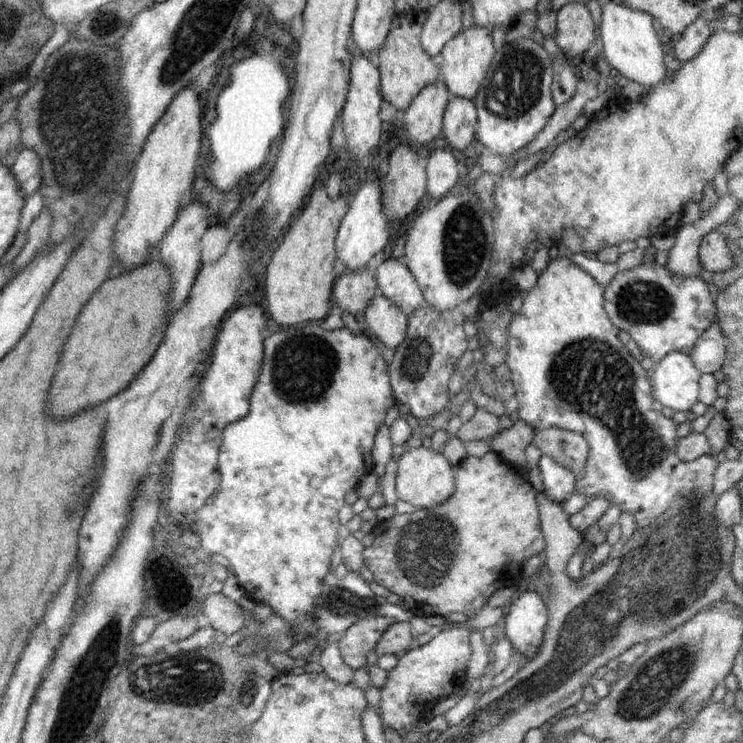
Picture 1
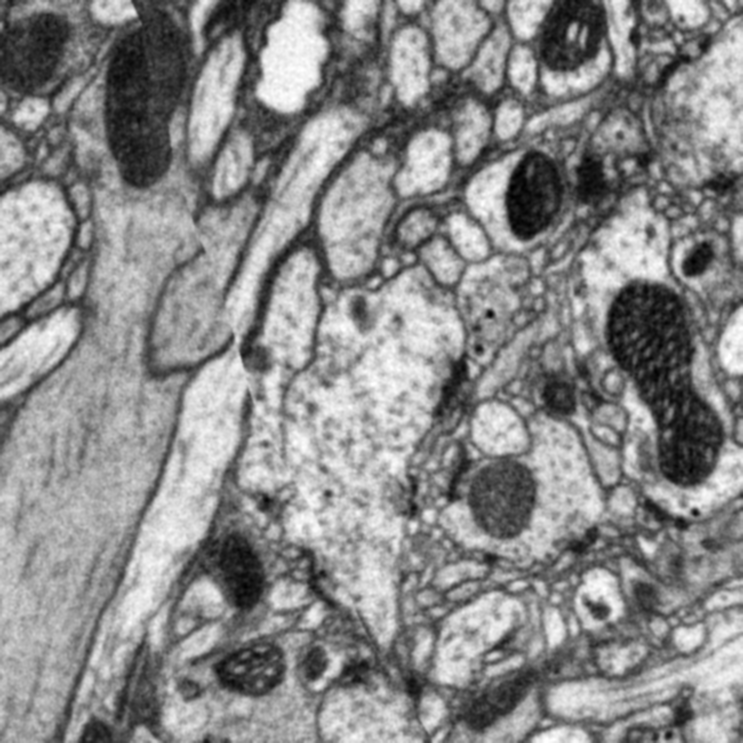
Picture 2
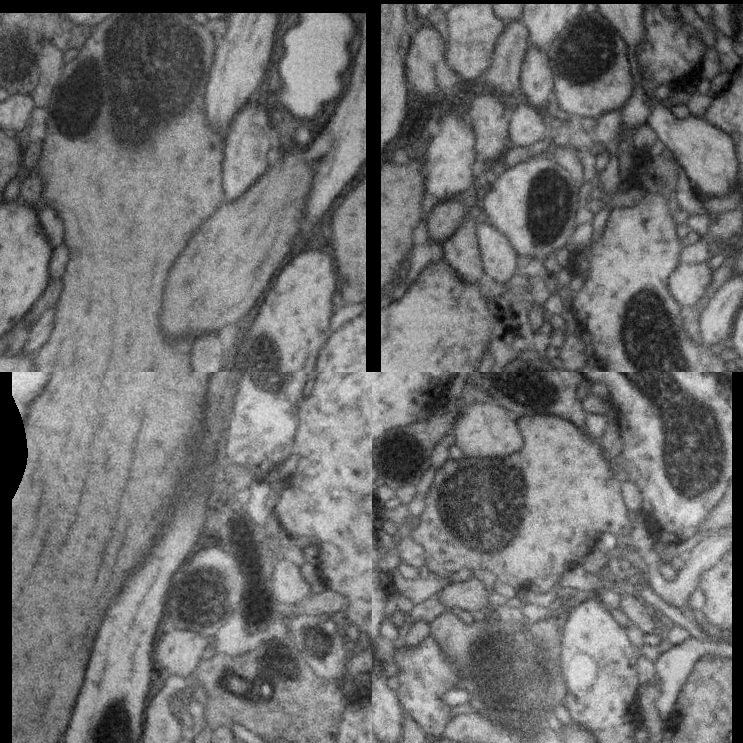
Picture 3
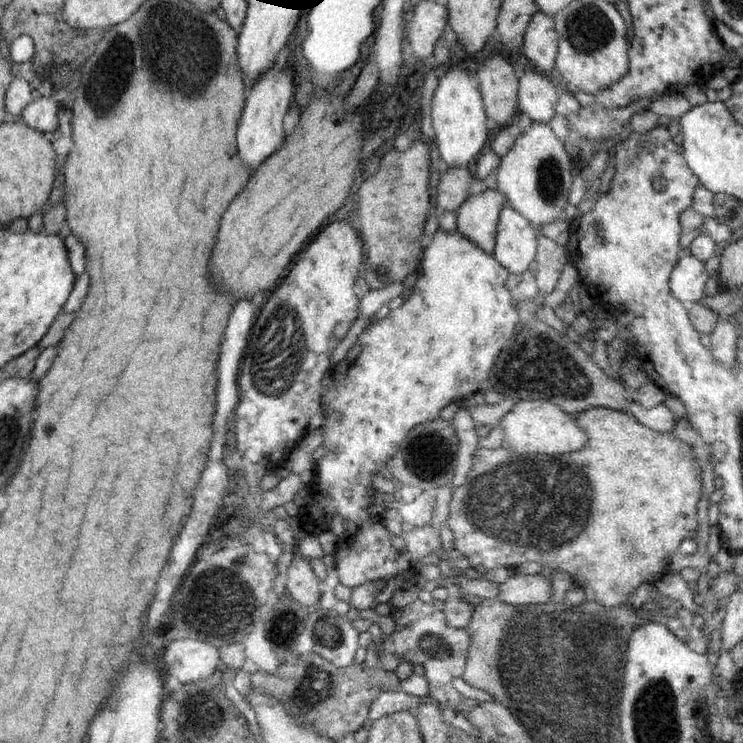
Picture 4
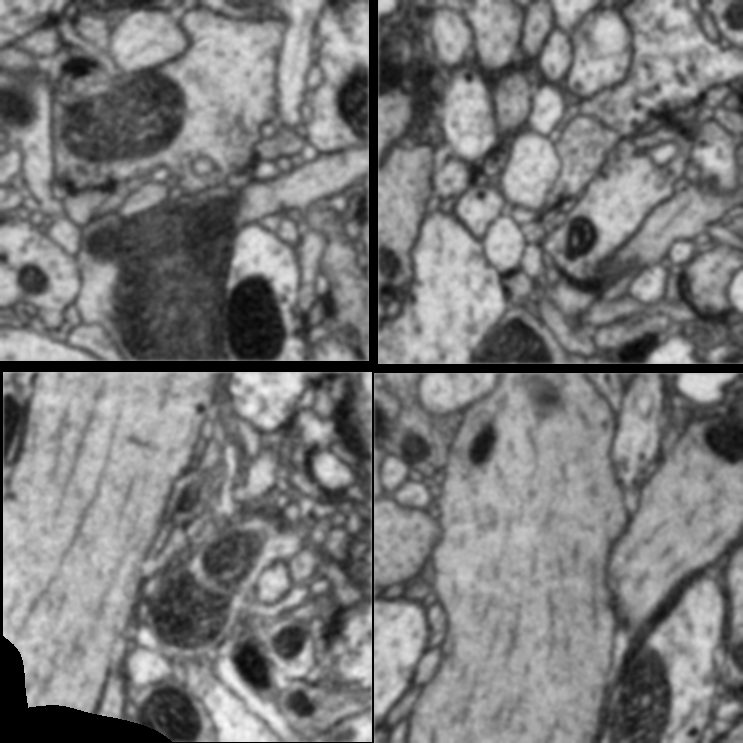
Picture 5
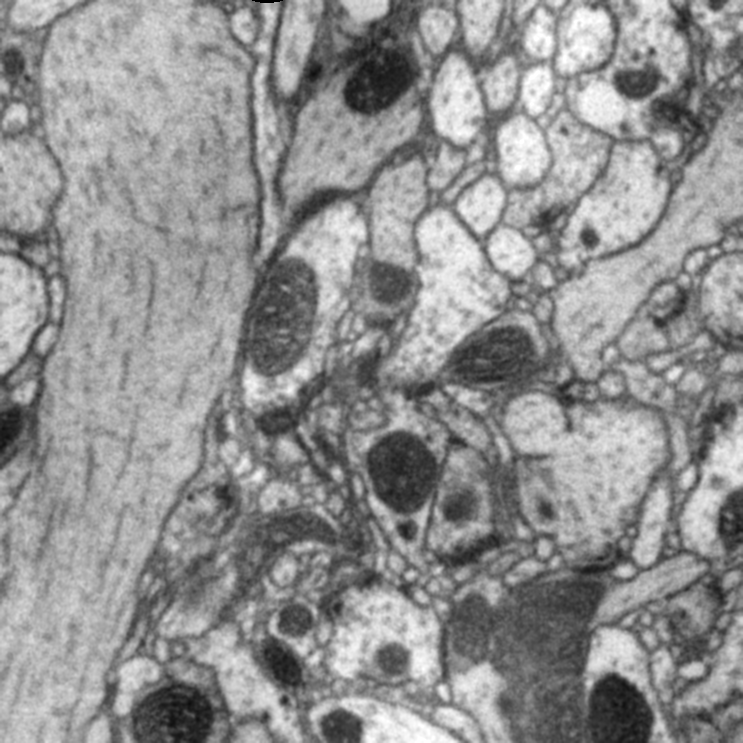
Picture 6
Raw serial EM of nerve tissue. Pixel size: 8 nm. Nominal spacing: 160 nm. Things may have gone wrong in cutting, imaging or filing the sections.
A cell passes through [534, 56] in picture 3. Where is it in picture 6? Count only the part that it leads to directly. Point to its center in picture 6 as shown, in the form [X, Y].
[539, 36]

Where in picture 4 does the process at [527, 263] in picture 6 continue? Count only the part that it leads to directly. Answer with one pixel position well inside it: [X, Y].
[516, 248]

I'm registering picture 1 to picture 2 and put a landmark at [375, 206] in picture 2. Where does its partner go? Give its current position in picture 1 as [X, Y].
[329, 249]

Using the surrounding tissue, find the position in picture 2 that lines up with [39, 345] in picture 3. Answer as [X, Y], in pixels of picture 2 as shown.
[56, 333]

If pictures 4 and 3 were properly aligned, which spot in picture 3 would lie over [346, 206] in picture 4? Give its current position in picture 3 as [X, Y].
[330, 219]

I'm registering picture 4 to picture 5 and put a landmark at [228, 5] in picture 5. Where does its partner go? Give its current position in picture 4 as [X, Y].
[640, 404]

